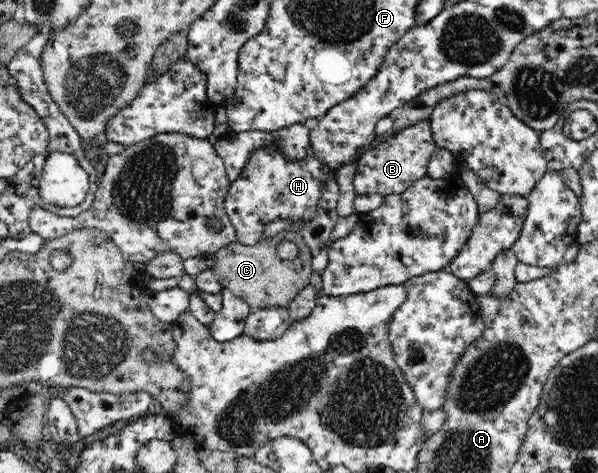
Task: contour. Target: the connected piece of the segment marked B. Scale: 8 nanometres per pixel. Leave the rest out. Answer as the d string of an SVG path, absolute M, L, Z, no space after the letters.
M428 119L401 129L375 148L370 147L364 156L359 157L353 173L353 191L364 197L373 193L385 196L404 193L413 181L427 176L427 167L437 146Z

